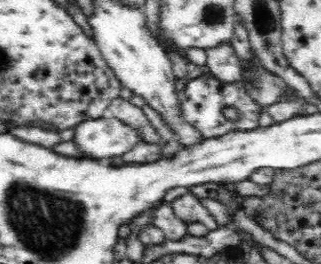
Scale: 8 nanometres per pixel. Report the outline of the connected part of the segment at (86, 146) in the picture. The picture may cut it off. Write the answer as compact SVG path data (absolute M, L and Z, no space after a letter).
M116 116L87 119L74 129L73 141L78 149L97 161L121 156L143 140L136 126L126 124L124 120Z

